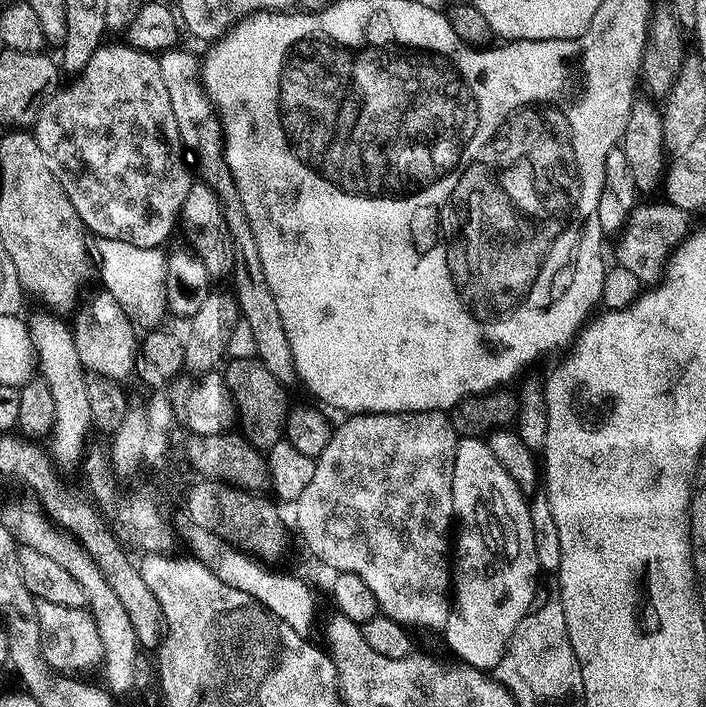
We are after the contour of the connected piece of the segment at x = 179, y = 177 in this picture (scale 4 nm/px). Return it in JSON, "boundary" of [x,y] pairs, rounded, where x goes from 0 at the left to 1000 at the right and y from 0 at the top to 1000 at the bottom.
{"boundary":[[[159,62],[137,69],[126,91],[112,106],[108,120],[98,130],[86,129],[84,134],[68,143],[48,177],[48,191],[54,207],[59,207],[59,218],[65,218],[71,240],[82,252],[88,269],[105,291],[108,307],[132,335],[147,334],[150,338],[171,339],[187,351],[225,352],[238,339],[238,332],[249,322],[249,311],[256,310],[263,286],[263,274],[269,274],[269,263],[275,257],[275,243],[261,228],[263,211],[252,190],[252,173],[246,173],[246,156],[241,151],[235,122],[229,117],[229,105],[224,99],[224,83],[214,74],[204,74],[188,65]]]}

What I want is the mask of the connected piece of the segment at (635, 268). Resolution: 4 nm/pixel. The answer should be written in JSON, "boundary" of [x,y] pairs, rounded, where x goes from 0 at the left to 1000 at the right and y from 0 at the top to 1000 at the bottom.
{"boundary":[[[918,289],[902,291],[891,306],[884,327],[877,330],[873,345],[871,372],[880,379],[892,382],[898,393],[907,396],[908,403],[928,405],[942,395],[946,365],[952,351],[963,344],[975,328],[975,317],[953,289]]]}

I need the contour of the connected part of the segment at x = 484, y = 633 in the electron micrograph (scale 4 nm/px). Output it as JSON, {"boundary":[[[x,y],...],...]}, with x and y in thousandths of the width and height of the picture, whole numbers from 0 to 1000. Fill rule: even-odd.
{"boundary":[[[657,620],[647,627],[646,641],[643,642],[643,682],[640,683],[640,723],[644,734],[652,741],[652,760],[644,760],[643,781],[652,788],[643,792],[643,813],[637,820],[637,864],[632,885],[626,890],[626,900],[635,909],[635,917],[647,928],[647,935],[656,936],[664,945],[678,945],[681,948],[701,946],[704,936],[711,931],[714,917],[720,911],[722,897],[728,897],[728,885],[734,885],[734,880],[739,880],[739,874],[746,866],[752,866],[756,859],[759,843],[759,813],[766,813],[768,805],[765,796],[759,792],[759,774],[756,772],[756,750],[754,748],[754,734],[748,726],[749,711],[745,709],[744,700],[732,689],[722,670],[711,659],[711,653],[705,653],[705,648],[700,648],[700,642],[694,636],[694,631],[680,620]]]}

